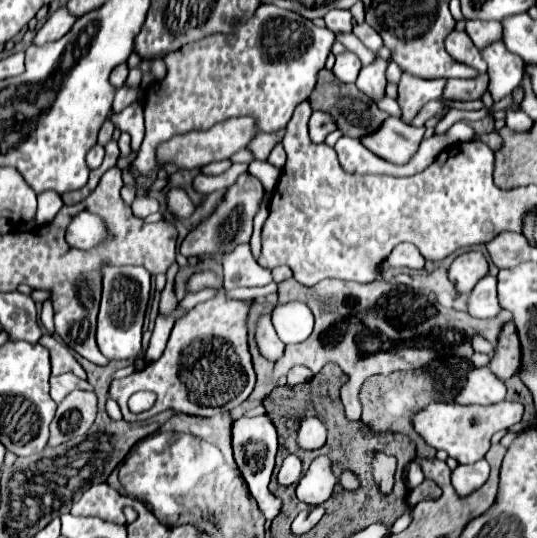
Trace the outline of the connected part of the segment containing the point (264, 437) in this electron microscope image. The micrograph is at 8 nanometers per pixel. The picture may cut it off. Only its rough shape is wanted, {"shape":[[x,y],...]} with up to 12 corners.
{"shape":[[269,418],[237,420],[235,462],[271,522],[281,498],[269,492],[277,432]]}

